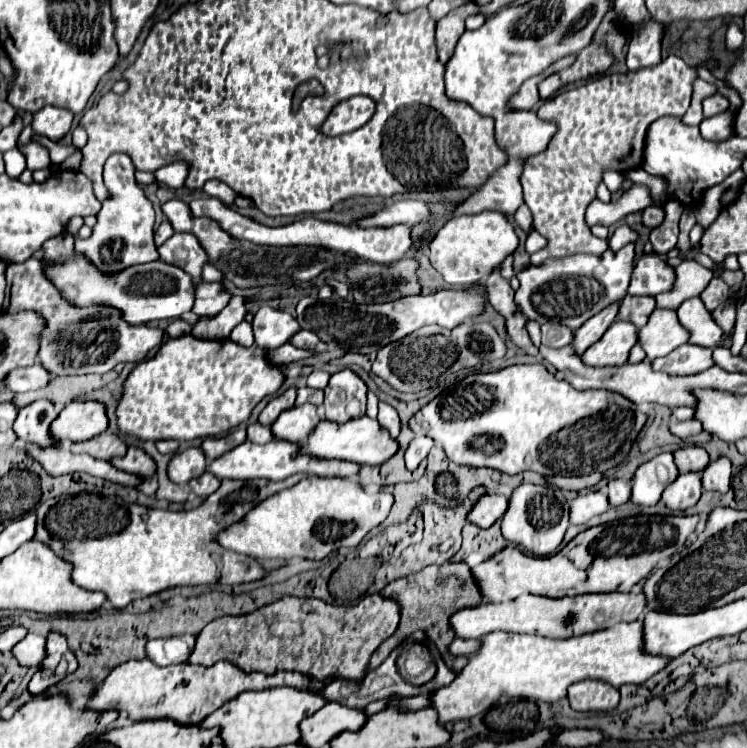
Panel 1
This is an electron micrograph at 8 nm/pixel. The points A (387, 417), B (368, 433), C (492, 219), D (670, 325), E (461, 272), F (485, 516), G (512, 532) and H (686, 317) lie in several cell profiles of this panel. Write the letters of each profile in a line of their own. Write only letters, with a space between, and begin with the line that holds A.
A
B
C E
D
F
G
H

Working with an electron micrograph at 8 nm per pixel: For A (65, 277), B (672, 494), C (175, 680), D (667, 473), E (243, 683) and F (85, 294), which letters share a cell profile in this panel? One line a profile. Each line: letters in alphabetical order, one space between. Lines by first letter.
A F
B
C E
D

